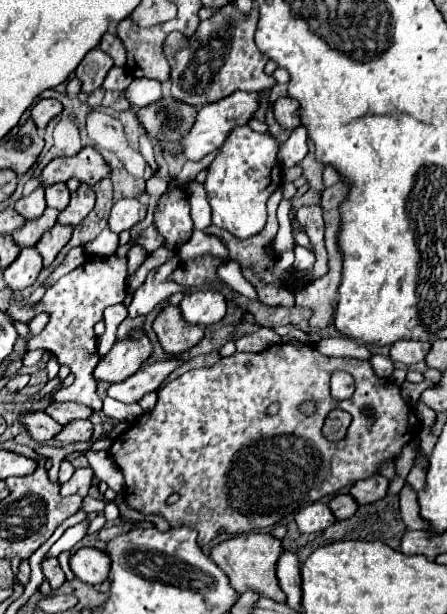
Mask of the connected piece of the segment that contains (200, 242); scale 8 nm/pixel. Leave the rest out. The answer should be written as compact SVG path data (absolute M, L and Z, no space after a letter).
M194 232L192 238L190 238L184 246L180 246L180 250L178 250L178 254L180 254L182 260L190 260L190 258L200 256L200 254L204 254L204 252L212 252L212 254L216 254L216 256L226 258L224 246L222 246L216 238L204 236L202 232Z

